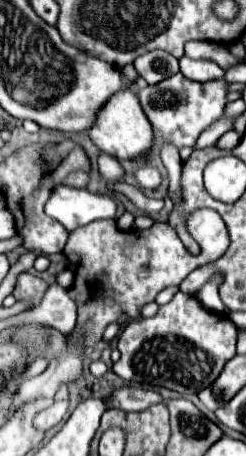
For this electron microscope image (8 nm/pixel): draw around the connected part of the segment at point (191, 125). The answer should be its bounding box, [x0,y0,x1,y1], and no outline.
[137,73,229,159]

